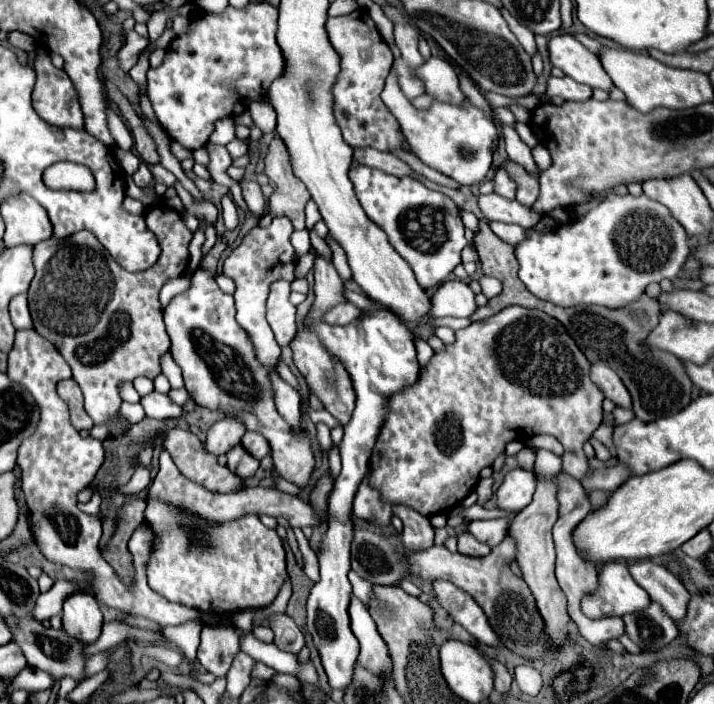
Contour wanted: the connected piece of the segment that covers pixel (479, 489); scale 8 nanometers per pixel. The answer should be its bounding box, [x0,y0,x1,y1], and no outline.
[475,478,493,506]

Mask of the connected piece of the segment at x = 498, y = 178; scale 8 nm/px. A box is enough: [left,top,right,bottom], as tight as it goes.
[493,168,515,200]

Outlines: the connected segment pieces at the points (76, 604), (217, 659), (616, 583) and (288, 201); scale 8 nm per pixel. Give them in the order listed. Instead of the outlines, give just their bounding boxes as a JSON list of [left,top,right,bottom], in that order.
[[63,592,103,644],[197,624,247,676],[581,562,649,618],[259,136,311,230]]

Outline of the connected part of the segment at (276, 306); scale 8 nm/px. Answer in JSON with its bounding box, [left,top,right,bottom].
[267,280,297,348]

